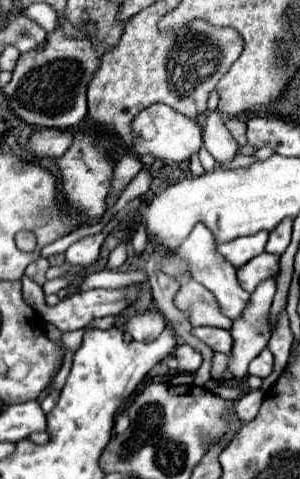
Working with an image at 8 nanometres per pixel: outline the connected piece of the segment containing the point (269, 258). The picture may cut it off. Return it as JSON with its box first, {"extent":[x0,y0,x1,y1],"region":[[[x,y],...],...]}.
{"extent":[238,252,280,292],"region":[[[262,252],[260,256],[244,264],[244,268],[238,268],[238,280],[246,292],[254,292],[260,282],[278,274],[280,274],[280,256],[270,252]]]}

